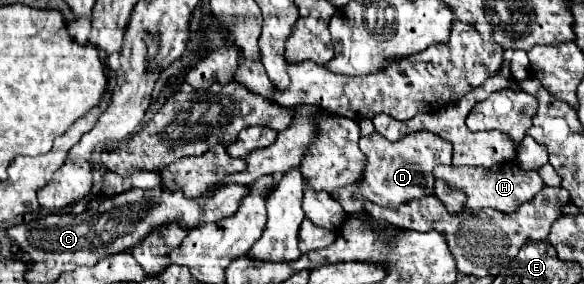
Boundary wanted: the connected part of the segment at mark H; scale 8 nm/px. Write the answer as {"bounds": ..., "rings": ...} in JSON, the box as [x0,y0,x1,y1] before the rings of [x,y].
{"bounds":[434,162,544,214],"rings":[[[510,162],[494,166],[490,170],[472,168],[472,166],[436,166],[434,176],[440,180],[446,180],[452,188],[464,190],[468,194],[466,206],[470,210],[494,208],[494,210],[500,210],[502,214],[514,214],[514,210],[518,210],[520,204],[530,202],[544,188],[544,182],[538,176],[538,172],[522,172]]]}

